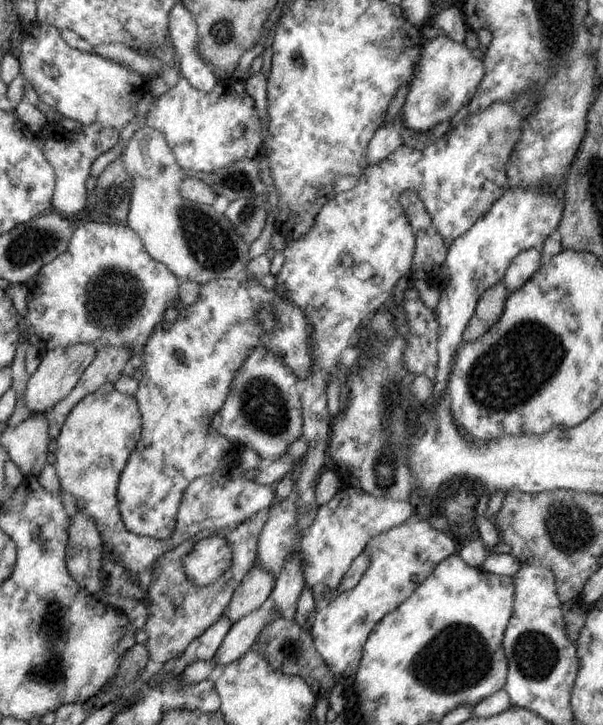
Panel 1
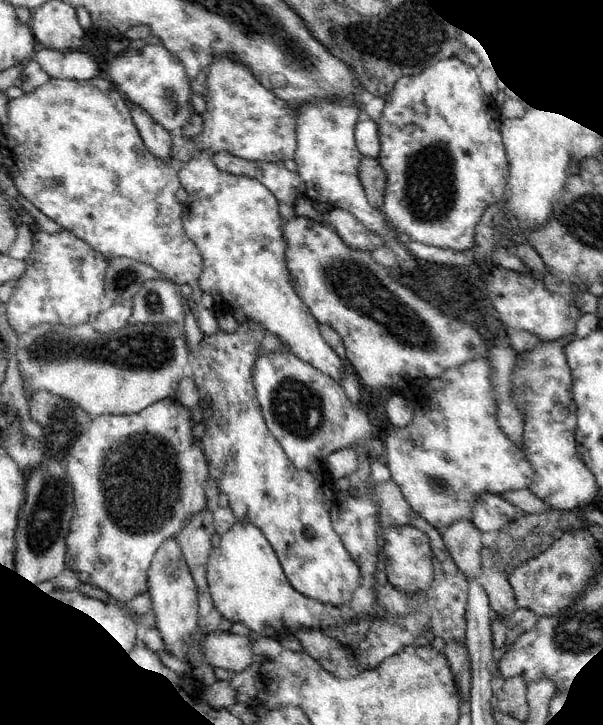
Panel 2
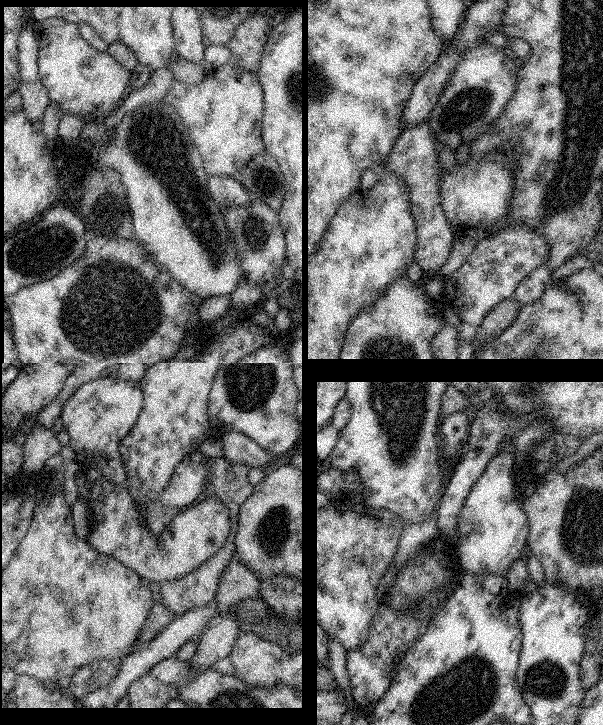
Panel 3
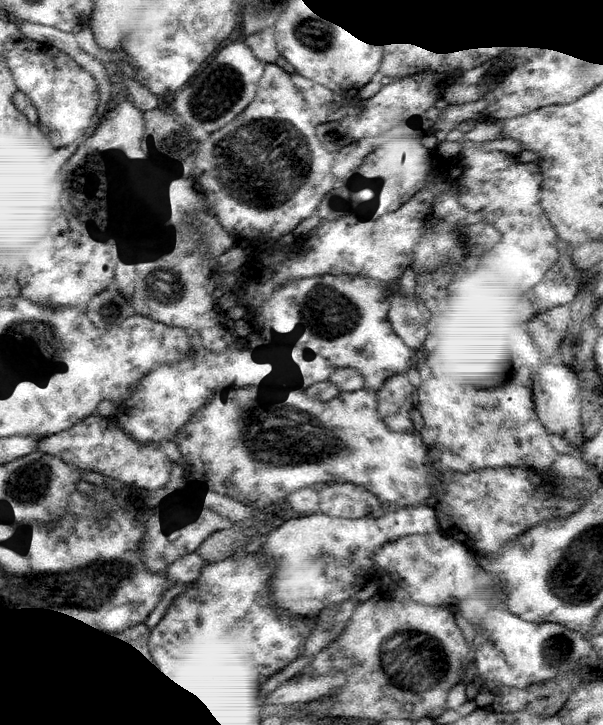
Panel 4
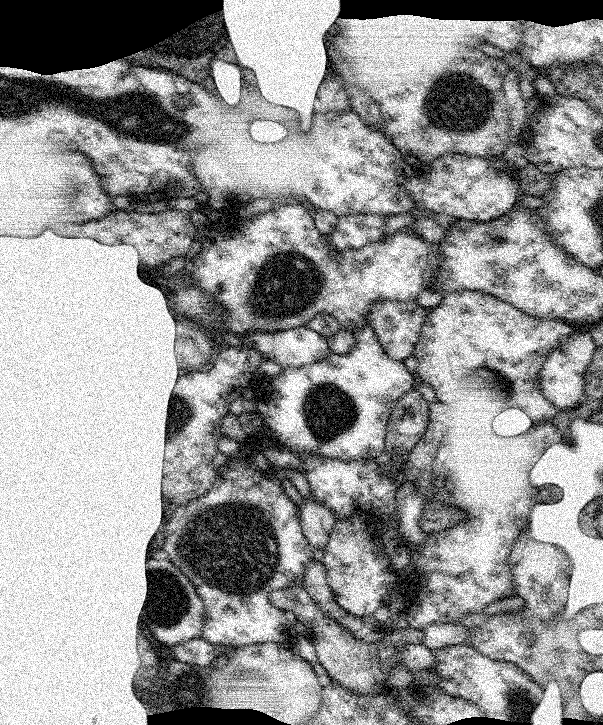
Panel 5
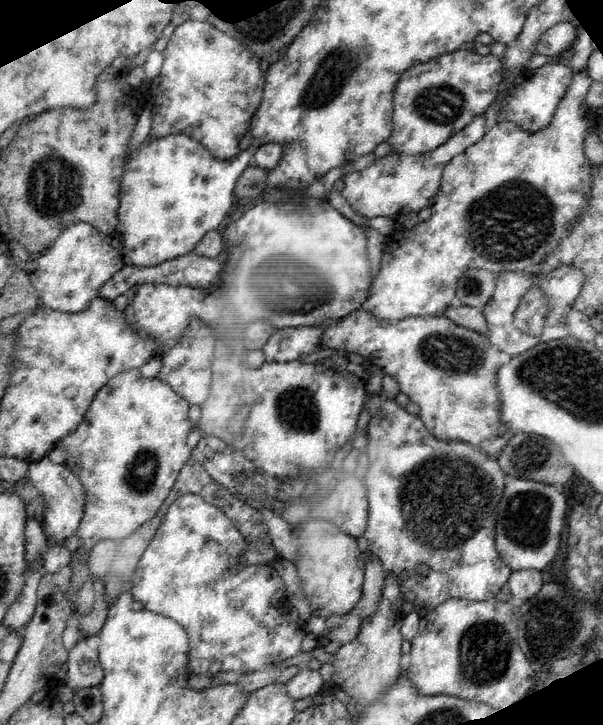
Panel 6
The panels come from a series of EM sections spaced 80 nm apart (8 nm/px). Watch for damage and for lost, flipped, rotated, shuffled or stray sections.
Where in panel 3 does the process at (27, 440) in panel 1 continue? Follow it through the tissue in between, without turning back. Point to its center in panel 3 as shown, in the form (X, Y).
(41, 443)

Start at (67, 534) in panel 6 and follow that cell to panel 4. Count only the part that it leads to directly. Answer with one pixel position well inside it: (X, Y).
(557, 395)

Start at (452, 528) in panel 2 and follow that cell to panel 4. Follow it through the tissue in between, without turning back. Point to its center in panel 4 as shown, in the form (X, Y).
(546, 331)

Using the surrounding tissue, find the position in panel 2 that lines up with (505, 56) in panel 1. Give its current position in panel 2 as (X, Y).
(164, 27)

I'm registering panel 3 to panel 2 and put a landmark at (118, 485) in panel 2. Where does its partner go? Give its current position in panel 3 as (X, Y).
(95, 298)

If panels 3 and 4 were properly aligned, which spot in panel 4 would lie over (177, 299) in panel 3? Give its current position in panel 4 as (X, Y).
(238, 217)

